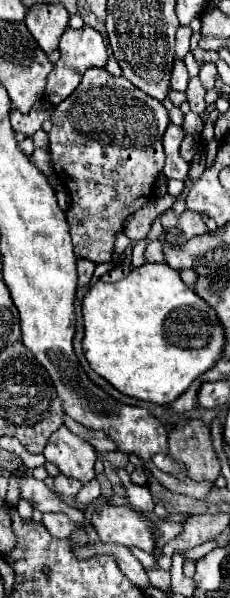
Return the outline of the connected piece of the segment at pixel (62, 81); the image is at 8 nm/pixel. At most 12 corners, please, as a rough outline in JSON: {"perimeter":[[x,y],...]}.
{"perimeter":[[88,25],[68,27],[62,57],[48,75],[46,101],[58,105],[90,67],[110,57],[106,39]]}

